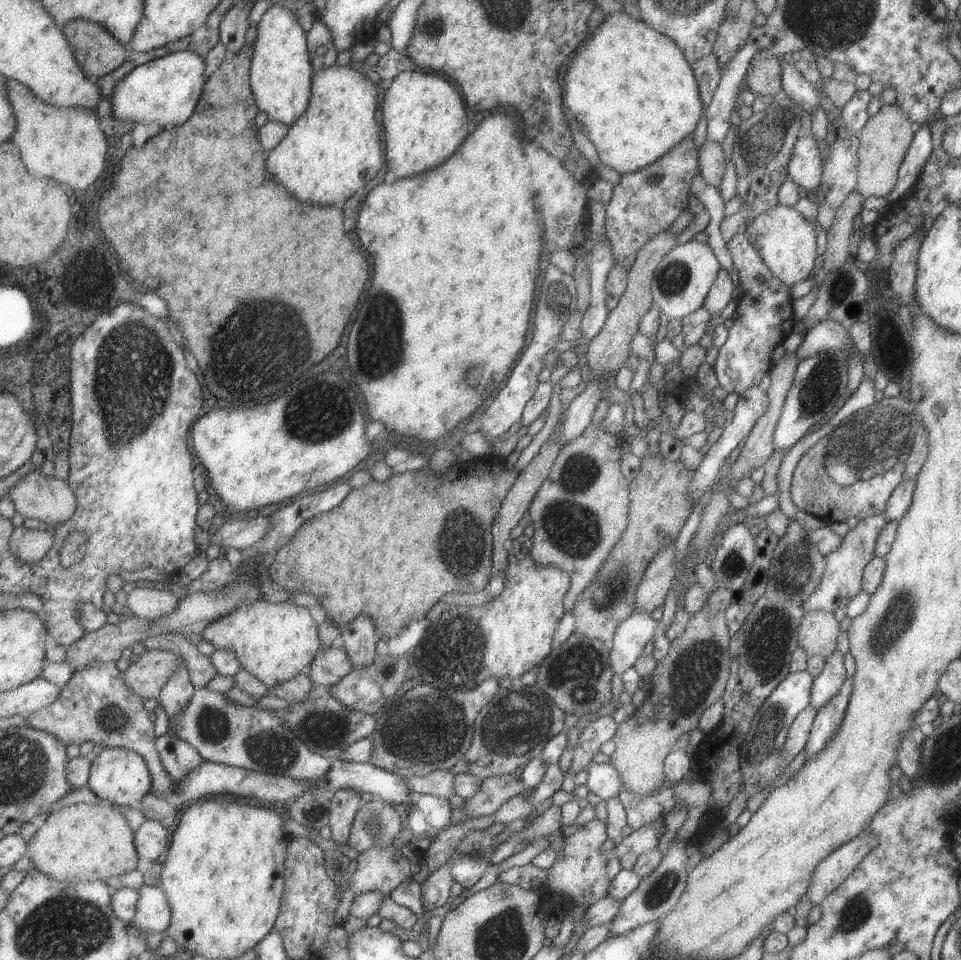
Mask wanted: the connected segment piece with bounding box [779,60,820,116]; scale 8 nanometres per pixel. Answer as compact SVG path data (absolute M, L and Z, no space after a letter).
M780 60L779 66L781 66L782 92L793 102L797 102L805 115L810 116L813 107L820 105L819 90L812 88L793 66L789 66L783 60Z

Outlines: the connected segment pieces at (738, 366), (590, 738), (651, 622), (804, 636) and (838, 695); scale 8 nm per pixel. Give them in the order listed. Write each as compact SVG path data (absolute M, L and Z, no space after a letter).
M743 232L736 233L727 243L727 251L732 261L732 266L739 273L739 286L742 293L737 296L738 303L733 315L733 326L728 329L727 340L718 350L717 359L712 369L720 386L726 393L743 393L747 388L759 385L762 377L769 372L771 367L771 352L792 332L795 322L793 320L791 287L783 285L772 276L767 266L761 261L759 254L752 247L751 242Z
M611 715L603 716L587 722L585 728L580 730L578 743L573 748L573 759L569 768L569 776L574 776L585 769L592 757L600 750L606 741L616 734L617 725Z
M634 611L617 627L609 647L612 672L621 675L633 667L645 645L658 634L657 622L649 613Z
M807 611L797 630L798 647L807 657L818 655L825 658L835 651L838 634L839 624L832 612Z
M845 678L842 686L827 700L821 708L816 710L806 746L805 761L819 753L824 747L833 730L838 729L843 719L852 690L852 678Z

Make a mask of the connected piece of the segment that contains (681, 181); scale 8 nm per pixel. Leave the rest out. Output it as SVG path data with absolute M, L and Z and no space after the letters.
M689 134L683 140L679 140L679 144L671 148L671 152L665 152L665 155L652 164L647 164L634 172L624 173L617 184L613 185L613 195L605 205L605 235L614 263L625 268L627 272L631 269L637 252L648 242L648 239L661 231L669 230L679 213L686 208L686 199L691 194L690 183L699 173L698 152L692 136L693 134Z

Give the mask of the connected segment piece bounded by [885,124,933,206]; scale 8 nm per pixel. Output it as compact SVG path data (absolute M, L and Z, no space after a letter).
M915 124L914 134L909 149L905 152L903 162L899 166L895 186L891 193L885 197L886 205L901 199L916 184L919 174L930 156L932 136L929 124Z

